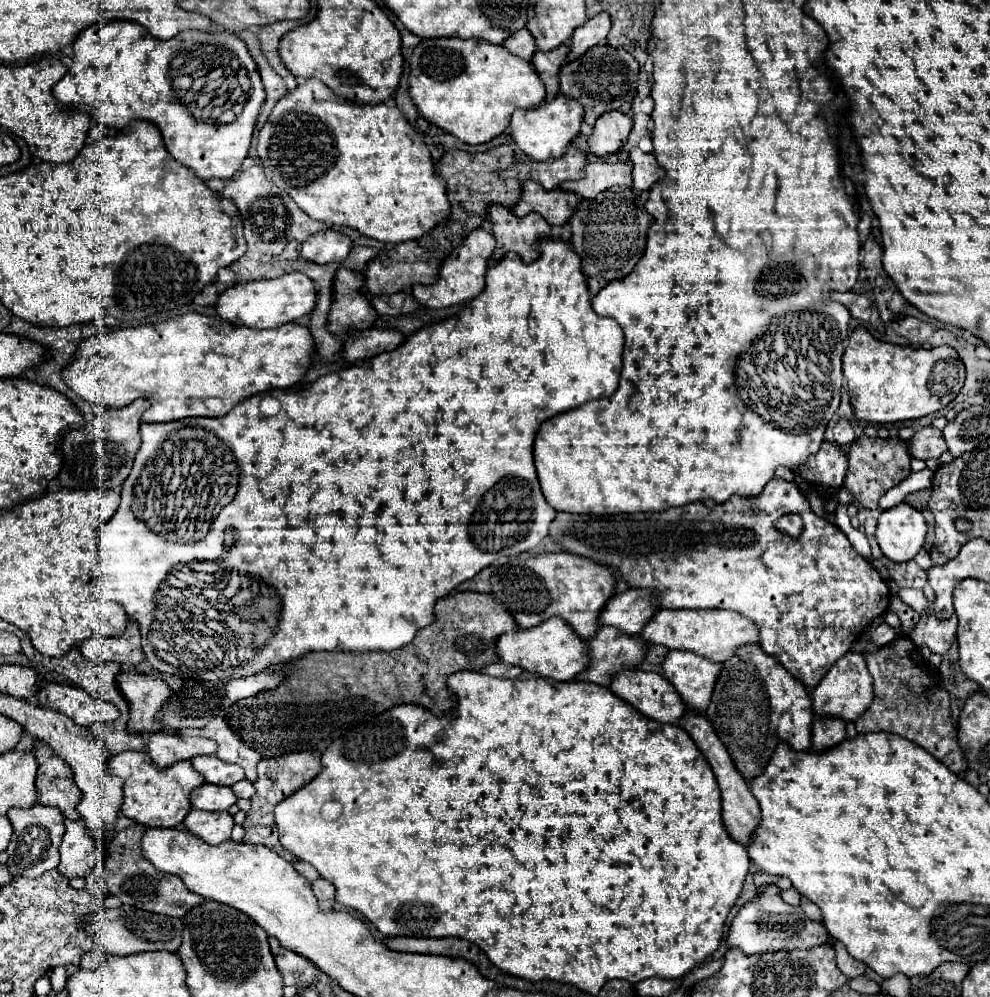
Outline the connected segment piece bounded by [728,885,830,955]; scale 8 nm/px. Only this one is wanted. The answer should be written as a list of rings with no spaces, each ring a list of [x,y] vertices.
[[[770,885],[762,895],[756,897],[756,901],[746,903],[736,919],[730,925],[728,945],[740,947],[748,955],[756,953],[768,953],[768,951],[792,951],[792,949],[810,949],[816,945],[828,943],[830,933],[820,921],[812,921],[804,915],[800,907],[792,907],[784,903],[778,895],[778,887]]]

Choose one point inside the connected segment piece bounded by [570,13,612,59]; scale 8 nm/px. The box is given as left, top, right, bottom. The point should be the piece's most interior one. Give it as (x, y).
(594, 31)

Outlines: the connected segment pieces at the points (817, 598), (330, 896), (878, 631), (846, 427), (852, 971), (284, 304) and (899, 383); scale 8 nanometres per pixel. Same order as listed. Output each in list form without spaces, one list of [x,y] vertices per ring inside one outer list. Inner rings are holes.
[[[772,479],[768,483],[768,487],[764,487],[764,495],[760,495],[758,499],[740,499],[740,497],[732,497],[726,503],[716,505],[714,509],[708,509],[704,503],[696,501],[696,503],[688,503],[682,507],[674,507],[674,509],[666,509],[662,513],[634,513],[634,515],[616,515],[616,517],[580,517],[580,515],[572,515],[572,513],[558,513],[558,519],[552,521],[550,525],[550,537],[552,541],[560,543],[566,551],[574,553],[574,555],[582,555],[588,557],[596,563],[608,565],[612,569],[618,569],[622,579],[628,581],[630,587],[644,587],[650,589],[652,595],[656,597],[656,601],[660,603],[660,607],[664,609],[730,609],[736,611],[748,619],[752,619],[758,627],[760,627],[760,637],[762,637],[762,651],[776,657],[782,667],[792,673],[798,681],[802,681],[808,687],[816,687],[820,683],[820,679],[828,673],[828,669],[844,655],[848,653],[848,649],[852,647],[854,641],[858,641],[862,637],[862,633],[882,615],[888,613],[890,607],[890,589],[888,583],[880,577],[880,573],[870,565],[868,559],[864,559],[846,539],[846,535],[832,525],[830,521],[826,521],[824,517],[812,513],[808,499],[798,491],[796,483],[788,483],[784,479]],[[786,513],[798,513],[804,519],[804,531],[800,535],[800,539],[792,539],[780,531],[776,531],[774,521]]]
[[[316,879],[312,883],[312,889],[314,889],[314,895],[318,897],[318,905],[324,911],[328,911],[328,909],[334,907],[336,901],[334,901],[334,887],[332,887],[332,883],[328,883],[326,879]]]
[[[880,623],[880,625],[872,631],[872,637],[878,641],[878,647],[882,647],[882,645],[888,645],[898,633],[900,633],[900,629],[892,629],[890,625]]]
[[[840,419],[840,421],[836,423],[836,427],[834,427],[834,439],[836,439],[836,443],[840,443],[840,445],[850,445],[850,443],[856,439],[854,429],[852,429],[852,425],[850,425],[848,419]]]
[[[834,941],[834,949],[836,949],[836,963],[838,963],[838,969],[848,977],[848,979],[854,979],[854,977],[860,977],[864,975],[866,971],[866,965],[852,959],[846,951],[846,947],[840,943],[840,941]]]
[[[286,273],[278,279],[260,279],[250,283],[230,285],[216,303],[216,311],[222,319],[234,325],[246,325],[252,329],[276,329],[284,323],[296,321],[316,307],[316,289],[310,277],[304,273]]]
[[[856,327],[847,342],[842,369],[852,409],[860,421],[896,423],[936,413],[944,409],[964,385],[964,365],[948,345],[932,349],[900,347],[874,339],[864,327]]]

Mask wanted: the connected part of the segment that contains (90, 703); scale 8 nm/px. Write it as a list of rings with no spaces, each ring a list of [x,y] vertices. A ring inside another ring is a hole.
[[[48,683],[36,693],[36,699],[40,707],[58,711],[84,727],[98,721],[116,721],[120,717],[120,711],[112,703],[94,699],[80,687]]]

